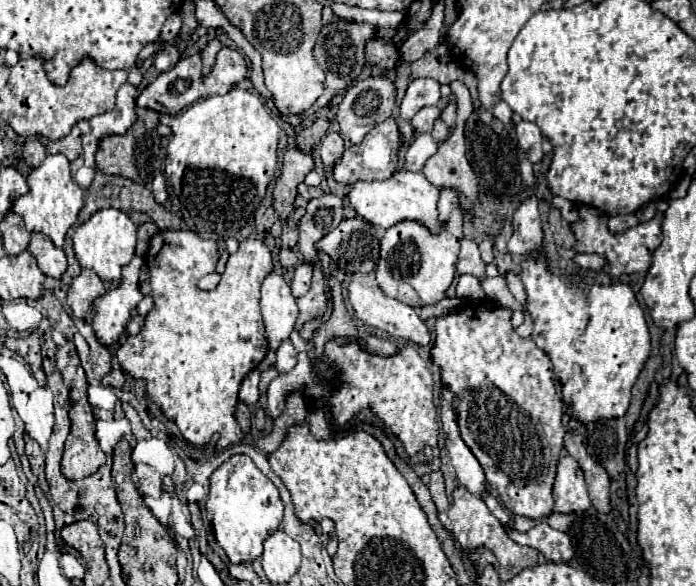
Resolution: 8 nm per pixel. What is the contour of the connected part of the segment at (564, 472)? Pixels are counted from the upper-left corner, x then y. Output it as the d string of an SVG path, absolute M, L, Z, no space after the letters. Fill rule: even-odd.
M561 456L557 466L557 478L553 484L555 512L587 512L591 506L587 486L583 480L583 470L571 456Z

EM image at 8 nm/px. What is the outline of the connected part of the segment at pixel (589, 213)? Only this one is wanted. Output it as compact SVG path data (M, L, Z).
M581 206L579 208L579 220L571 224L571 230L577 238L575 242L575 250L577 252L595 252L601 254L605 258L605 266L603 272L609 276L621 276L621 274L633 274L633 272L647 272L651 266L651 254L653 250L663 242L663 232L661 232L661 220L663 216L657 214L653 220L643 222L635 228L629 228L625 232L613 234L609 232L607 226L607 216L603 212L599 212L597 208L589 208L589 206Z

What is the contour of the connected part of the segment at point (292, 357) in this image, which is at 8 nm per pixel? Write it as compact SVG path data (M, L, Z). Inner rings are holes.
M285 340L285 342L279 346L279 350L275 352L275 356L277 356L275 368L277 368L281 374L289 372L289 370L297 364L297 350L293 348L291 340Z

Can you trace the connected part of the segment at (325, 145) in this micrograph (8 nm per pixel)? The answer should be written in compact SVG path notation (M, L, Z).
M337 132L327 134L319 144L319 154L321 154L321 160L323 160L325 168L335 166L335 162L343 156L343 152L345 152L345 142Z

